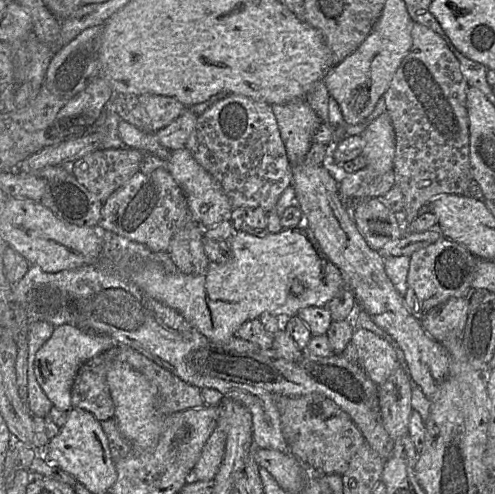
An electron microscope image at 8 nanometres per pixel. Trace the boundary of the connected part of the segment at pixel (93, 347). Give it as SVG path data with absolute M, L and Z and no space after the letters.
M69 324L54 327L50 338L40 347L34 359L34 374L37 382L54 407L69 411L75 376L83 363L117 344L109 335L84 331Z

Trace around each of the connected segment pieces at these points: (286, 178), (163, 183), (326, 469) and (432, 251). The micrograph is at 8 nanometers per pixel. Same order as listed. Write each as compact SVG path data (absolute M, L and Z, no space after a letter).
M229 94L200 114L185 148L217 180L233 209L261 208L267 213L275 209L279 197L293 182L293 168L287 158L271 105L243 95Z
M166 168L149 174L134 174L103 202L98 226L146 246L152 252L167 252L175 232L194 221L186 196Z
M320 394L276 397L276 403L280 410L281 430L294 456L303 461L306 467L309 467L317 473L325 475L337 474L342 476L348 469L350 460L354 454L366 443L363 434L350 416L334 401Z
M446 237L414 252L410 256L407 291L403 297L410 314L420 320L450 298L468 297L473 291L471 284L478 260L466 247Z

